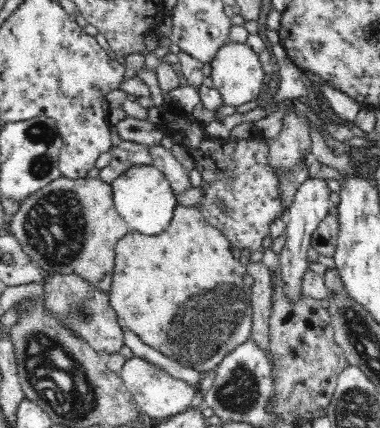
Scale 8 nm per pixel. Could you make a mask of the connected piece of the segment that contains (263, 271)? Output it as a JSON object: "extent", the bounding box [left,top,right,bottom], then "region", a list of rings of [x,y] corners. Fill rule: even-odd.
{"extent":[246,261,271,357],"region":[[[261,261],[248,263],[246,273],[254,278],[251,287],[252,297],[252,338],[271,357],[269,353],[268,324],[271,313],[271,274],[270,270]]]}

